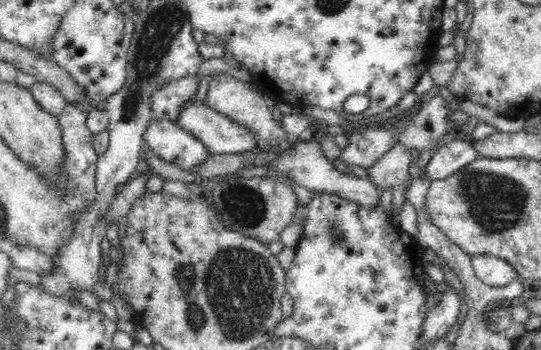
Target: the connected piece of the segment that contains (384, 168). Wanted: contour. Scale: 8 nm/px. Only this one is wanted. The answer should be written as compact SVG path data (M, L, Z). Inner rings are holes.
M397 143L371 168L367 168L369 180L379 189L393 190L405 184L409 178L409 168L416 154Z

